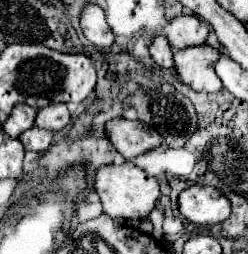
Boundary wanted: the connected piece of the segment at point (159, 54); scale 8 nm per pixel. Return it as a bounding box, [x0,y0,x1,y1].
[150,34,174,68]

